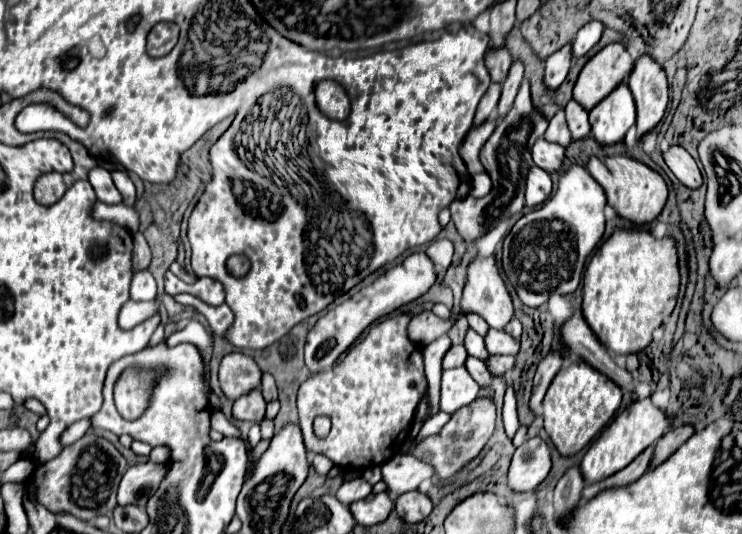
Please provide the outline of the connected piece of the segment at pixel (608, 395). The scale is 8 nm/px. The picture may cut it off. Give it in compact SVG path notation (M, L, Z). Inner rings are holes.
M574 362L568 370L560 370L550 384L546 398L544 398L544 430L548 432L552 444L560 452L560 456L574 456L578 454L616 414L622 402L622 390L608 380L606 376L600 376L594 368L588 368L588 364Z

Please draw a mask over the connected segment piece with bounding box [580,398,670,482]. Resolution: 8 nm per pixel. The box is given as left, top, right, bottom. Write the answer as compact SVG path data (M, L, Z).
M650 398L636 400L632 406L628 406L622 414L618 414L608 428L602 430L602 434L590 444L588 452L582 458L580 470L584 480L588 482L600 482L616 472L620 472L624 466L628 466L642 450L646 450L654 440L664 436L666 428L670 426L670 418L666 418L656 406L652 406Z

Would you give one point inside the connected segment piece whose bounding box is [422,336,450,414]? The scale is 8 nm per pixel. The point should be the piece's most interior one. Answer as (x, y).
(432, 353)

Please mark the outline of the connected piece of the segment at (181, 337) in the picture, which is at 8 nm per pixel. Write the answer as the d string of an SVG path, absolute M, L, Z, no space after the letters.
M192 320L184 330L174 332L166 338L166 346L176 346L176 342L190 342L194 344L206 364L206 374L208 374L208 362L210 362L210 354L212 354L212 334L196 320Z

